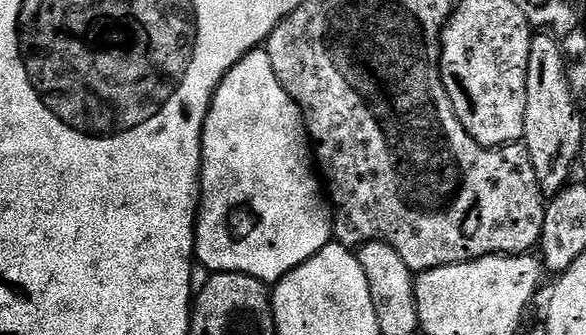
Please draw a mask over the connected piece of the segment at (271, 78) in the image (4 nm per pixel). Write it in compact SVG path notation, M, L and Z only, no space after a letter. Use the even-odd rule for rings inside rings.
M263 47L255 48L247 55L243 55L243 59L239 59L239 63L235 63L235 67L231 67L231 71L227 71L227 75L219 83L201 132L201 195L197 215L196 260L213 273L242 273L266 283L276 283L295 267L307 263L307 259L311 259L324 245L334 240L334 216L334 210L323 188L322 178L315 168L309 130L305 127L301 108L287 95L287 91L283 91L283 83L279 83L279 78L275 76L275 67L271 67L271 55L267 55Z

